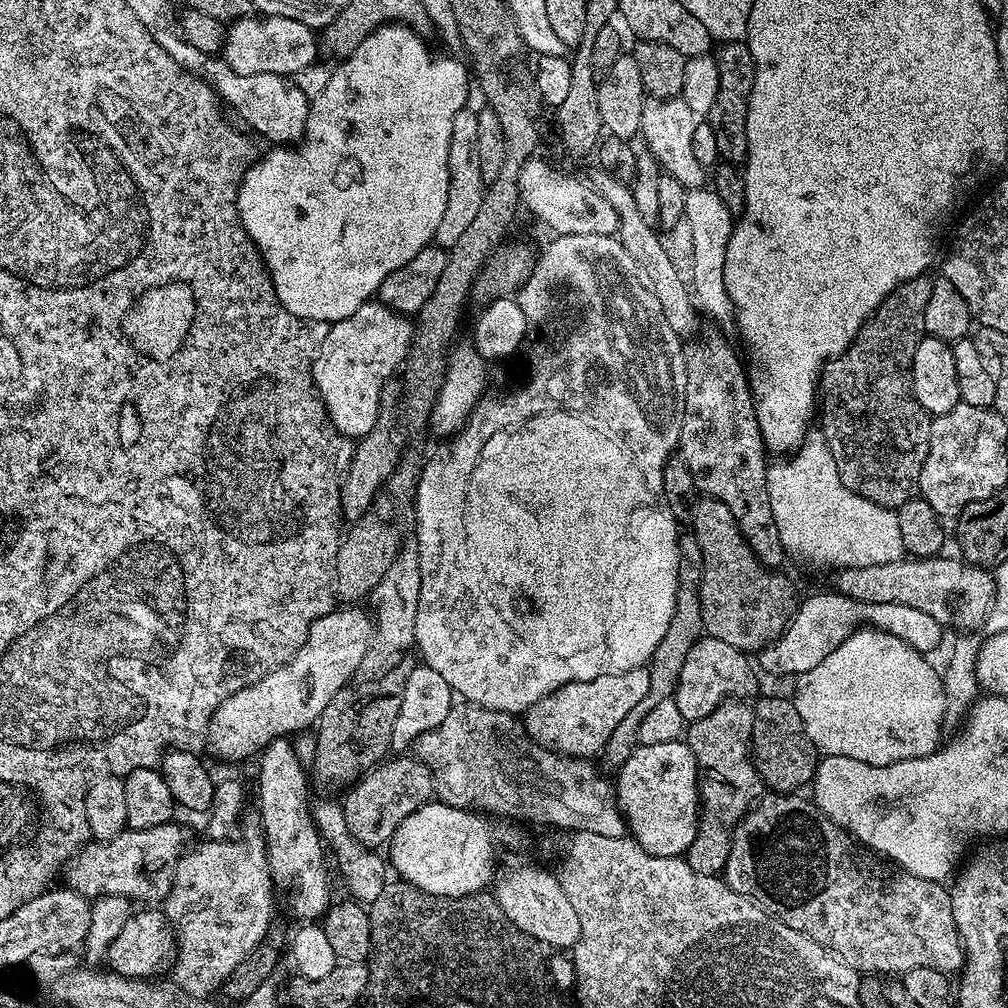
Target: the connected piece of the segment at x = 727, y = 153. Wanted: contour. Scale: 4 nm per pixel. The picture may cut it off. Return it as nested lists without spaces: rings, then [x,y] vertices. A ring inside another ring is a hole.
[[[725,40],[715,49],[714,55],[718,66],[718,96],[710,106],[706,123],[713,128],[719,159],[725,164],[740,166],[748,159],[746,114],[754,86],[754,58],[744,40]]]

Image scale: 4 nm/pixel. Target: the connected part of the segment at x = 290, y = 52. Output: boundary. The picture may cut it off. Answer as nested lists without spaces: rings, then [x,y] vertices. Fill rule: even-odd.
[[[247,16],[234,20],[227,29],[222,56],[235,73],[274,73],[282,77],[304,71],[320,54],[317,33],[296,19],[281,16]]]

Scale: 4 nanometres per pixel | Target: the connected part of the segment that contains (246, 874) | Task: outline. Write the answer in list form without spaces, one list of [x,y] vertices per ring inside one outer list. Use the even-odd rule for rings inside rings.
[[[248,815],[243,819],[240,826],[240,835],[243,834],[238,840],[237,838],[229,838],[227,840],[204,840],[203,843],[196,847],[191,847],[186,851],[182,858],[177,862],[175,874],[173,876],[173,884],[171,891],[165,898],[162,904],[162,911],[169,920],[173,927],[173,932],[177,936],[177,953],[174,957],[172,964],[171,981],[178,985],[178,987],[194,997],[202,997],[207,999],[215,995],[221,989],[222,981],[224,981],[233,969],[244,961],[254,947],[261,944],[267,935],[269,935],[270,920],[272,918],[272,892],[274,893],[274,885],[272,883],[272,875],[269,872],[267,844],[262,835],[262,823],[257,815]]]

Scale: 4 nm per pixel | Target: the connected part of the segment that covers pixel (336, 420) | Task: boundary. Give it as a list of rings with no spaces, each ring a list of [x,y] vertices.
[[[376,298],[358,306],[354,314],[335,321],[328,328],[310,367],[324,411],[343,435],[361,438],[381,419],[382,386],[401,371],[412,346],[413,333],[413,321],[407,315],[395,312]]]

